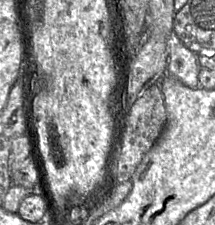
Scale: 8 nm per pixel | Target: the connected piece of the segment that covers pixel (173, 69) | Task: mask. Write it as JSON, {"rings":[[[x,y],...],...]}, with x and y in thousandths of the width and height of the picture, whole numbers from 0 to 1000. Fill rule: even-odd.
{"rings":[[[809,151],[781,169],[786,249],[772,324],[814,342],[874,391],[926,387],[921,240],[874,218]]]}

